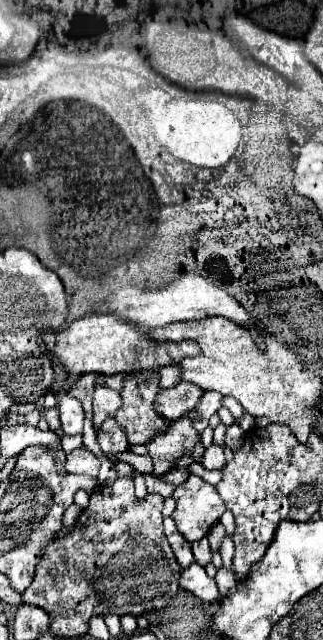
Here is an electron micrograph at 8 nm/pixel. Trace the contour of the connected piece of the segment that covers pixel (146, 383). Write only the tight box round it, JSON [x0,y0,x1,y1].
[115,372,169,444]

